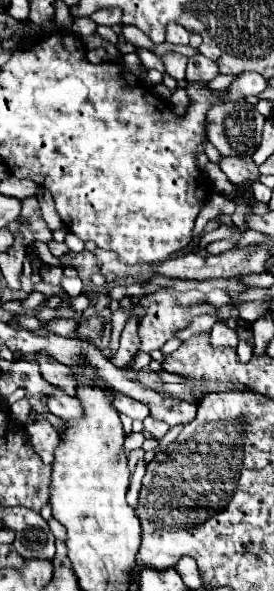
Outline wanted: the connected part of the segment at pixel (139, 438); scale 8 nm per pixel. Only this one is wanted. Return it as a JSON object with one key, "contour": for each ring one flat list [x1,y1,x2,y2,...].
{"contour":[[132,432,130,436,125,437,124,440,124,453,128,457,129,452,134,449,141,448,145,441,145,436,141,432]]}

